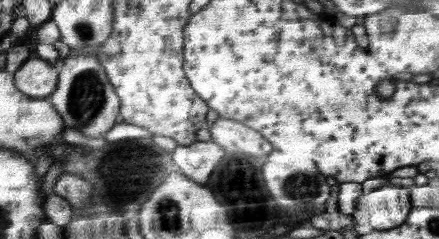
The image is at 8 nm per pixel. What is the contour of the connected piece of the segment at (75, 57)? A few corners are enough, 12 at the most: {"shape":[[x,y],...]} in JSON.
{"shape":[[72,49],[48,96],[68,128],[102,138],[120,101],[96,55]]}

